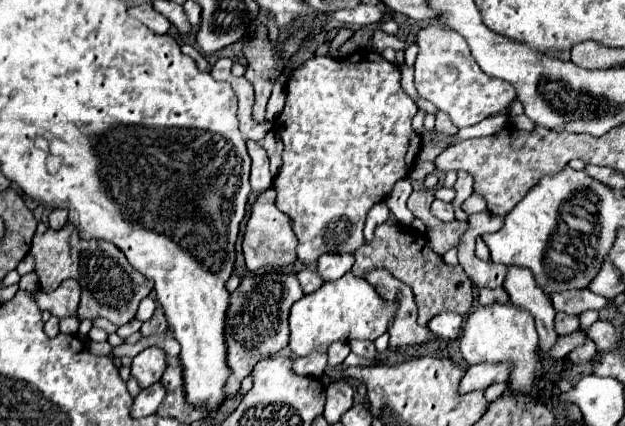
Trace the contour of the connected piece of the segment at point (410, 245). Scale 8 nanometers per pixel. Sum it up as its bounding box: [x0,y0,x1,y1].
[352,222,472,326]

